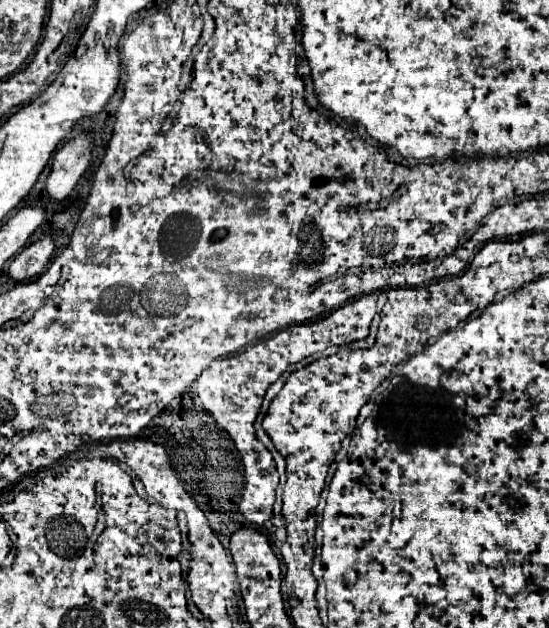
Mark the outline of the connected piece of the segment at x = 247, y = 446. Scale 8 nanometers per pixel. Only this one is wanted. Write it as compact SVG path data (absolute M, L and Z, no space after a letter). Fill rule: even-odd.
M246 423L246 431L240 435L234 435L234 445L242 457L244 465L244 495L238 505L238 511L254 525L264 527L264 523L274 515L274 503L276 503L276 487L280 485L280 475L276 471L276 463L272 459L272 453L264 447L264 443L258 439L254 425ZM252 427L252 429L250 429Z

